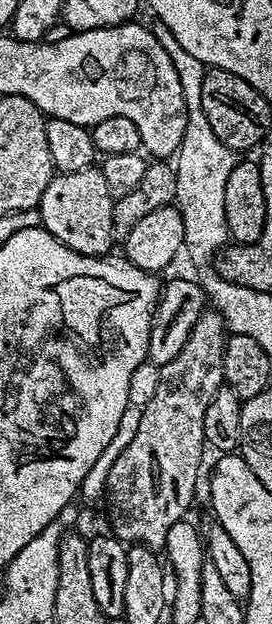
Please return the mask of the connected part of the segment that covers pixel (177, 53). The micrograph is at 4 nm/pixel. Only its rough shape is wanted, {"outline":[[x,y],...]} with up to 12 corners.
{"outline":[[160,25],[182,72],[187,127],[175,198],[185,254],[210,263],[229,242],[225,183],[237,154],[201,108],[201,63]]}

